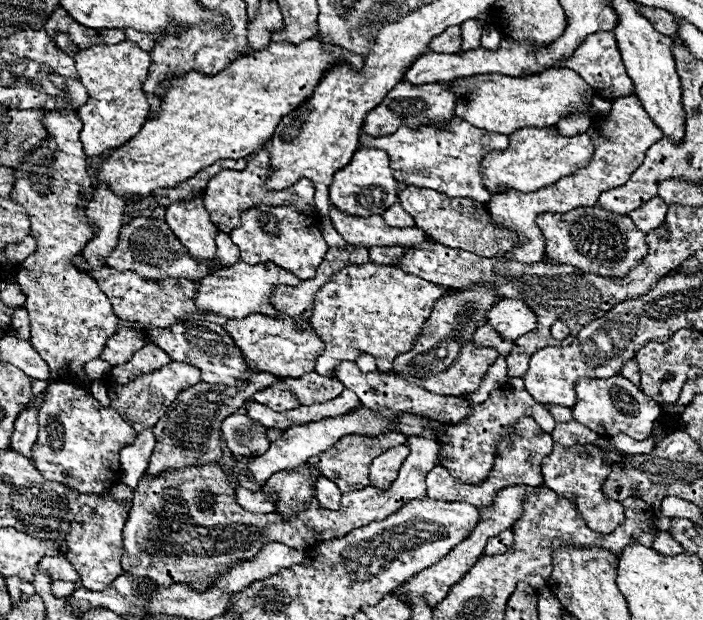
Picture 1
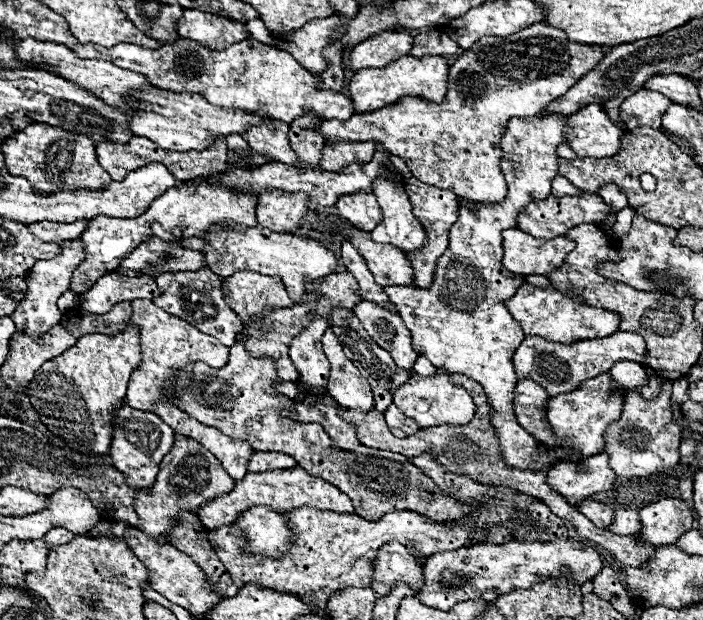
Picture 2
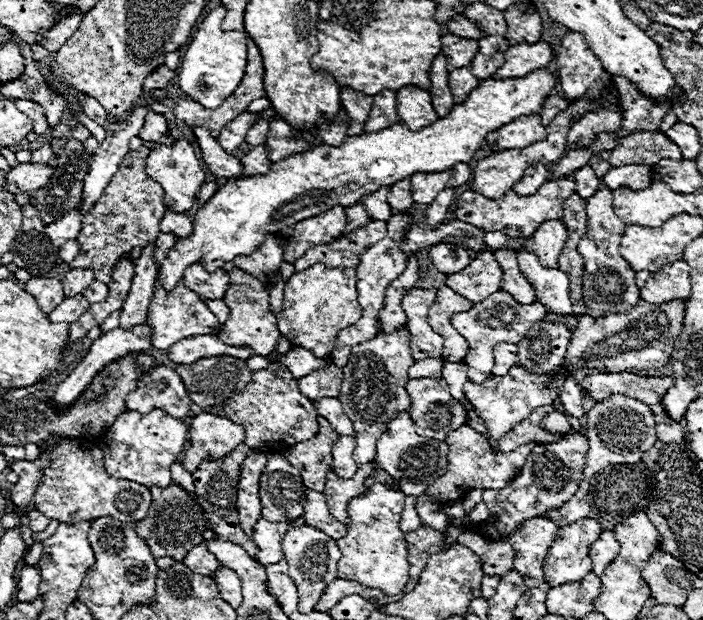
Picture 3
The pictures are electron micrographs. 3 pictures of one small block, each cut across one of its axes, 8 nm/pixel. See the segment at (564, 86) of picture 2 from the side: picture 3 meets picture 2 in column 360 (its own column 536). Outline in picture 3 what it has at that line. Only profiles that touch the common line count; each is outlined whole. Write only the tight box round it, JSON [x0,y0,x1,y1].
[486,114,546,152]

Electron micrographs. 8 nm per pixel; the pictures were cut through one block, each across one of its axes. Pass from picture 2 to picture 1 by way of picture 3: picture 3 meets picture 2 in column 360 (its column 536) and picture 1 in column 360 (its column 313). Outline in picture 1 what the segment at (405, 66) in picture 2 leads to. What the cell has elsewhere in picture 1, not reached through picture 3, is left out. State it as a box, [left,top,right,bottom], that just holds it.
[328,148,398,216]

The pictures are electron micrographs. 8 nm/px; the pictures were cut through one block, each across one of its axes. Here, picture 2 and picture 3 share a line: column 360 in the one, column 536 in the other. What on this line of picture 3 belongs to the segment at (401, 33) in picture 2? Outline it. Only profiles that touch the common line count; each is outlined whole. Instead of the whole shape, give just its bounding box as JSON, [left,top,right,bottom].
[496,40,554,80]

